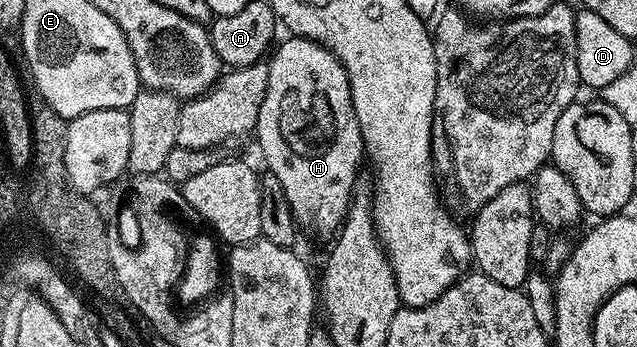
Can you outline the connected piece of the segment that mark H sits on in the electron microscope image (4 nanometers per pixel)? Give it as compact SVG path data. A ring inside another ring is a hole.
M292 35L286 38L281 46L278 44L272 50L273 61L268 62L267 91L259 107L255 138L257 137L257 145L265 156L264 168L274 173L279 183L283 183L287 203L291 203L298 226L305 228L306 225L317 233L333 235L344 223L349 204L358 188L357 172L365 157L363 135L355 119L347 71L339 63L339 59L335 59L335 55L331 55L331 51L324 49L317 41Z

